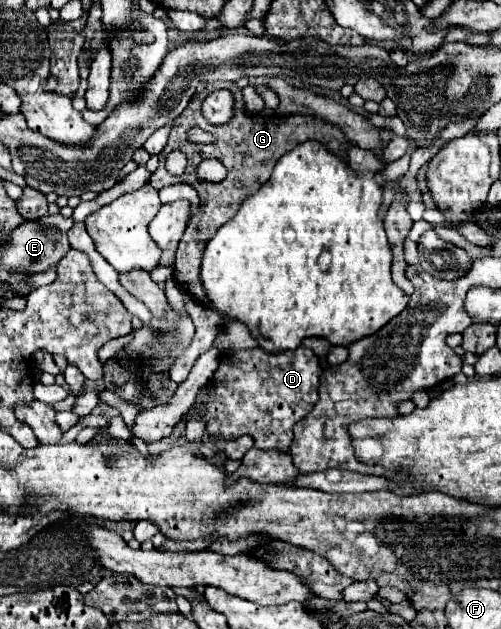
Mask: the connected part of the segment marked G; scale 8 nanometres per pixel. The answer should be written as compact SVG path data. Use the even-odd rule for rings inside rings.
M216 81L216 83L209 84L208 87L206 87L206 91L202 91L202 93L196 95L196 97L194 97L192 101L190 101L190 105L188 105L188 107L184 109L184 113L182 113L182 115L180 115L180 117L178 117L178 119L176 119L176 121L172 123L172 127L170 127L170 139L168 139L168 143L166 143L164 151L160 153L160 165L158 165L156 173L154 173L152 177L150 177L150 185L152 185L152 187L154 187L156 191L160 191L162 187L168 187L168 185L174 185L174 183L188 183L188 185L196 187L196 191L198 191L198 195L200 195L200 199L202 199L202 205L204 205L204 211L202 211L202 215L200 215L200 223L198 223L198 233L200 233L200 235L198 235L198 239L200 239L202 243L208 243L208 241L210 241L210 239L212 239L212 237L216 235L216 231L218 231L218 229L220 229L222 225L226 225L226 223L228 223L228 221L230 221L230 219L232 219L232 217L236 215L234 207L240 207L240 205L242 205L242 203L244 203L244 201L246 201L246 199L248 199L250 195L254 195L254 193L256 193L256 191L258 191L258 189L260 189L260 187L262 187L262 185L264 185L264 183L266 183L266 181L270 179L270 175L272 175L272 169L274 169L276 161L278 161L278 159L280 159L280 157L282 157L284 153L292 151L292 149L294 149L294 147L296 147L298 143L304 143L304 141L320 141L320 143L322 143L322 145L324 145L324 147L326 147L326 149L328 149L328 151L330 151L332 155L340 157L342 161L346 161L346 159L348 159L348 149L350 149L350 147L354 145L352 141L348 141L348 139L344 137L344 133L342 133L342 129L340 129L340 127L336 127L336 125L332 125L332 123L326 123L326 121L320 121L318 117L312 117L312 115L286 115L286 117L284 117L284 115L276 115L276 113L274 113L274 115L270 115L270 117L262 117L262 115L258 115L258 113L248 113L248 111L246 111L246 107L244 107L244 99L242 99L242 91L238 89L238 85L236 85L236 83L224 83L224 81ZM218 87L220 87L220 89L222 89L222 87L226 87L226 89L230 89L230 91L232 91L232 95L234 95L234 99L236 99L236 113L234 113L234 117L232 117L232 121L230 121L228 125L222 125L222 127L212 127L212 125L206 125L206 119L202 117L202 111L200 111L200 107L198 107L198 105L200 105L200 103L204 101L204 98L206 97L206 95L208 95L208 93L210 93L210 91L214 91L214 89L218 89ZM194 125L196 125L196 127L200 127L200 129L204 129L204 131L208 131L208 133L212 133L212 135L216 135L216 139L218 139L218 141L216 141L214 145L194 145L194 143L188 143L188 139L186 139L186 133L188 133L188 129L190 129L190 127L194 127ZM172 147L174 147L174 149L180 149L180 151L184 151L184 153L186 153L186 157L188 157L188 167L186 167L184 175L180 175L180 177L172 177L172 175L168 175L168 173L166 173L166 169L164 169L164 161L166 161L166 155L168 155L168 153L172 151ZM210 157L218 159L218 161L220 161L220 163L224 163L224 167L228 169L228 177L226 177L226 179L224 179L222 183L216 183L216 185L208 185L208 183L202 183L202 181L198 181L198 179L196 179L196 167L200 165L200 161L204 161L204 159L210 159Z

